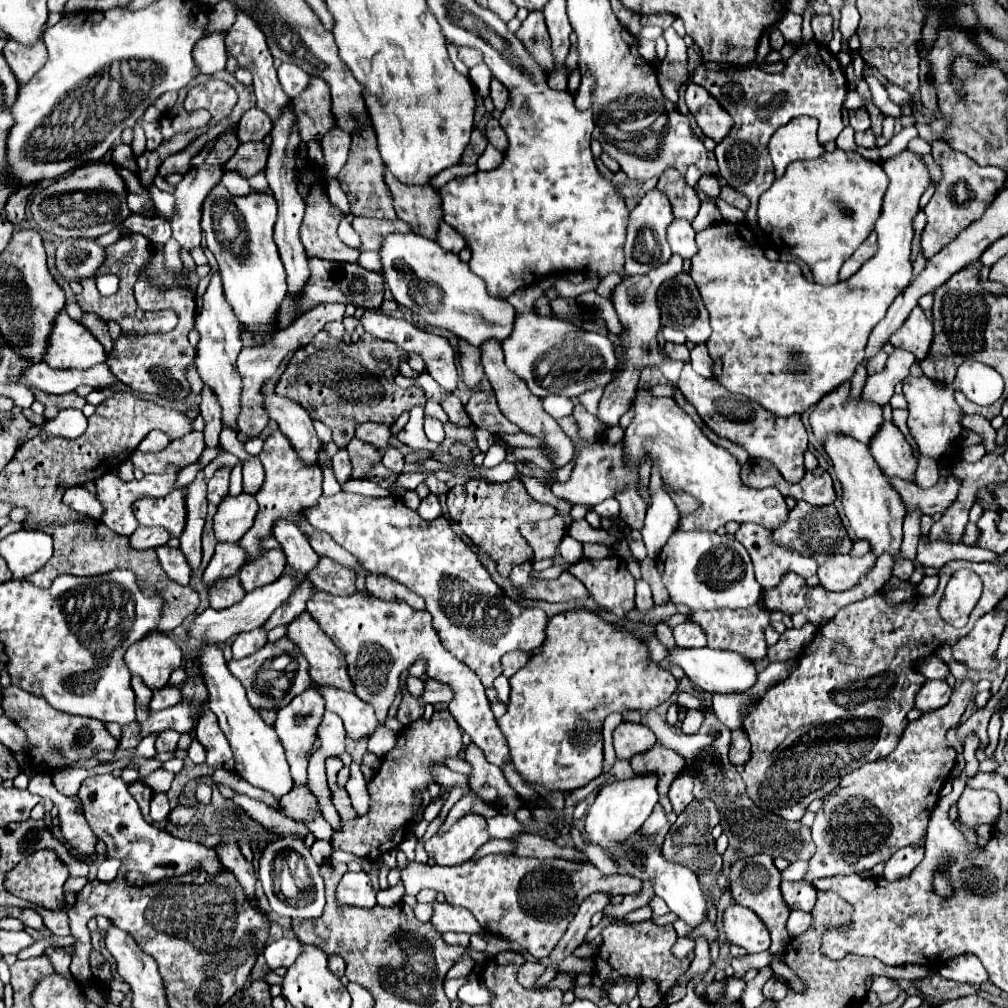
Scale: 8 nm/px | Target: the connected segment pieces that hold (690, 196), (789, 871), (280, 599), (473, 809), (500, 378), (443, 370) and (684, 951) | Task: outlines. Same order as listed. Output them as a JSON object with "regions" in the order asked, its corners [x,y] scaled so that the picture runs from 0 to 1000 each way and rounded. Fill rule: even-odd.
{"regions":[[[[663,170],[661,174],[657,174],[657,178],[653,178],[653,188],[663,195],[671,217],[687,219],[692,213],[694,195],[687,186],[681,184],[677,174],[669,174],[669,170]]],[[[784,856],[784,858],[776,864],[776,874],[792,874],[792,872],[796,872],[798,864],[800,864],[800,856],[798,856],[798,858]]],[[[282,568],[278,574],[274,574],[272,578],[268,580],[262,580],[262,582],[256,582],[248,588],[244,588],[244,592],[226,602],[226,604],[220,604],[220,606],[212,606],[212,604],[204,604],[202,608],[198,608],[187,622],[188,630],[194,632],[194,634],[200,634],[200,636],[206,636],[206,638],[222,638],[224,634],[228,634],[230,630],[236,630],[240,626],[250,626],[250,624],[256,624],[260,622],[260,618],[274,606],[274,602],[282,600],[292,588],[294,584],[298,582],[298,574],[294,574],[292,570],[288,568]]],[[[468,785],[468,787],[460,789],[460,791],[446,803],[444,811],[440,813],[440,816],[438,816],[438,820],[435,822],[433,828],[444,826],[446,820],[448,820],[448,816],[454,814],[454,813],[456,813],[458,809],[462,809],[462,807],[476,807],[478,811],[488,811],[488,809],[492,809],[494,805],[492,805],[490,801],[486,801],[486,797],[478,797],[478,793],[474,793],[474,791],[470,789],[470,785]]],[[[482,336],[478,342],[478,364],[480,364],[480,370],[482,370],[482,376],[484,380],[488,382],[490,390],[492,390],[492,396],[494,396],[494,404],[496,408],[500,410],[500,414],[504,414],[508,420],[512,420],[520,430],[526,430],[526,432],[532,432],[540,438],[540,443],[544,445],[544,455],[552,461],[552,463],[558,463],[562,461],[567,451],[569,451],[569,443],[567,443],[567,438],[565,434],[556,426],[556,422],[552,420],[550,414],[546,414],[540,404],[538,404],[538,396],[532,394],[530,390],[526,390],[526,386],[522,384],[520,376],[516,376],[514,372],[510,372],[502,360],[500,360],[500,352],[498,352],[498,346],[496,346],[496,340],[494,336]]],[[[361,309],[359,314],[357,314],[357,320],[359,320],[361,326],[363,326],[365,330],[369,330],[371,334],[389,338],[389,340],[393,340],[395,344],[399,344],[399,346],[405,348],[405,350],[415,350],[415,352],[423,358],[425,370],[435,378],[437,384],[440,384],[442,388],[444,388],[444,386],[452,386],[452,380],[454,380],[452,350],[450,350],[450,344],[444,340],[442,334],[437,334],[437,332],[433,332],[433,330],[423,330],[423,328],[411,324],[411,322],[409,322],[407,318],[403,318],[403,316],[385,314],[385,313],[379,313],[379,311],[373,311],[373,309]]],[[[673,932],[669,938],[669,947],[673,949],[683,949],[688,943],[688,932]]]]}

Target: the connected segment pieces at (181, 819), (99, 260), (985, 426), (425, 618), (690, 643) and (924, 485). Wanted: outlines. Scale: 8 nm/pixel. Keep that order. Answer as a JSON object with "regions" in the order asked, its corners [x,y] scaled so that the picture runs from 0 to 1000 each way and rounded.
{"regions":[[[[177,799],[175,803],[171,803],[167,812],[175,818],[186,817],[194,807],[194,799]]],[[[65,237],[56,247],[56,269],[65,281],[91,277],[105,259],[105,247],[93,237]]],[[[956,412],[954,416],[954,422],[956,426],[962,426],[966,430],[970,430],[974,434],[974,441],[978,443],[978,449],[986,451],[990,447],[990,441],[988,441],[988,426],[982,422],[982,418],[974,416],[972,412]]],[[[313,586],[306,594],[304,604],[315,616],[319,626],[329,634],[329,638],[341,648],[351,688],[371,701],[377,719],[381,719],[383,707],[397,682],[397,668],[405,666],[415,654],[421,654],[423,670],[448,682],[450,693],[446,695],[444,705],[450,709],[458,725],[462,725],[480,745],[482,753],[494,761],[506,753],[502,733],[492,719],[486,695],[480,688],[480,680],[470,666],[466,666],[462,660],[450,654],[446,646],[442,646],[435,626],[431,626],[429,610],[425,606],[413,606],[401,596],[381,596],[369,588],[359,586],[353,586],[345,592],[331,592],[323,586]]],[[[677,618],[669,622],[669,634],[673,642],[700,642],[700,630],[690,618]]],[[[915,453],[911,455],[911,465],[909,465],[909,481],[913,485],[921,485],[925,483],[933,473],[933,465],[931,465],[931,459],[927,455],[921,455],[921,453]]]]}

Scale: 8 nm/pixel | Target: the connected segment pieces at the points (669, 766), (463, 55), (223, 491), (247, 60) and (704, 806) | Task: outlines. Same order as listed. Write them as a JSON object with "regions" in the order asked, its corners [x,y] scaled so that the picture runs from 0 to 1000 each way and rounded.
{"regions":[[[[649,737],[643,745],[633,747],[629,753],[625,753],[625,759],[633,769],[637,769],[637,765],[653,767],[653,787],[661,789],[665,777],[669,775],[669,769],[677,765],[679,753],[667,743],[655,737]]],[[[456,47],[456,51],[454,51],[454,57],[456,57],[456,61],[462,64],[462,66],[470,66],[470,64],[476,64],[478,63],[478,53],[474,51],[474,49],[468,49],[468,47]]],[[[218,463],[212,473],[206,477],[206,499],[218,501],[220,495],[226,491],[226,475],[228,475],[228,463]]],[[[238,15],[234,17],[234,23],[224,31],[224,49],[236,59],[238,66],[246,68],[252,74],[252,92],[254,92],[254,106],[260,108],[262,112],[268,114],[268,118],[276,118],[276,114],[280,112],[280,106],[288,100],[286,94],[280,90],[280,84],[274,76],[274,68],[270,64],[270,55],[266,51],[264,45],[264,37],[260,37],[260,31],[256,29],[256,25],[246,17],[246,15]]],[[[688,793],[687,797],[683,797],[683,801],[673,809],[671,816],[665,820],[657,838],[657,848],[661,848],[661,852],[671,852],[681,856],[681,860],[685,860],[690,868],[696,866],[712,868],[716,864],[716,848],[712,848],[706,830],[706,822],[712,816],[714,816],[714,805],[710,803],[710,797],[706,793]]]]}

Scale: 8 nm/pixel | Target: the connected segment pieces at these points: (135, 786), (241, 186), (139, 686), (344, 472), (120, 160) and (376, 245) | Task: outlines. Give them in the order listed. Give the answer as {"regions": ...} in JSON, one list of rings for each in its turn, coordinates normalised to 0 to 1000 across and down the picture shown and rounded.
{"regions":[[[[133,775],[133,777],[127,779],[127,785],[129,785],[129,789],[137,795],[143,813],[145,813],[145,814],[151,814],[149,809],[147,809],[147,801],[149,801],[149,793],[151,793],[151,783],[149,783],[147,779],[139,777],[139,775]]],[[[224,170],[220,174],[220,182],[224,184],[224,188],[230,193],[246,193],[246,191],[250,191],[250,188],[246,184],[246,178],[240,176],[236,170]]],[[[131,670],[131,684],[135,688],[135,711],[137,715],[141,715],[147,709],[147,697],[151,686],[141,678],[141,674],[137,674],[137,670]]],[[[337,443],[335,449],[329,453],[329,463],[331,463],[331,471],[337,479],[343,479],[345,475],[349,475],[349,471],[347,471],[349,461],[347,461],[347,451],[345,451],[343,443]]],[[[119,142],[119,144],[113,146],[113,150],[111,150],[111,160],[113,160],[115,164],[123,166],[123,168],[129,168],[129,170],[135,168],[133,150],[131,150],[131,146],[125,144],[125,142]]],[[[351,215],[349,225],[357,233],[359,237],[359,249],[375,249],[379,247],[379,233],[387,233],[387,231],[411,231],[407,229],[407,223],[403,223],[399,217],[391,217],[391,219],[377,219],[377,217],[369,217],[369,215]]]]}

